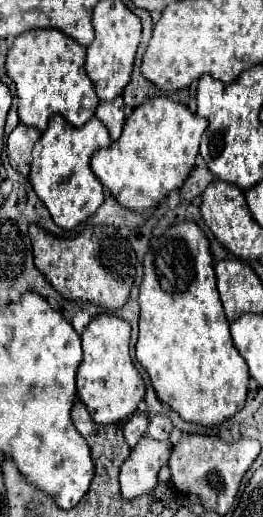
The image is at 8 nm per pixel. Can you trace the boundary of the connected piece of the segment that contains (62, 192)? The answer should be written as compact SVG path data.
M54 115L50 119L48 129L34 145L34 159L28 179L58 227L74 229L102 205L104 187L90 169L90 157L94 151L98 151L100 147L108 147L110 143L112 139L108 135L108 129L96 117L92 117L82 127L72 127L62 115Z

